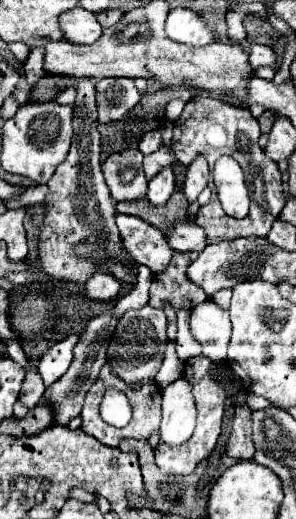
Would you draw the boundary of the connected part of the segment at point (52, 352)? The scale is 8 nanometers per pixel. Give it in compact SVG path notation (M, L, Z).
M79 334L67 336L65 340L61 340L61 342L57 342L55 346L51 346L51 348L37 360L37 370L39 370L45 386L53 384L55 380L59 380L59 378L67 372L71 360L73 360L73 348L77 346L79 338L81 338Z

